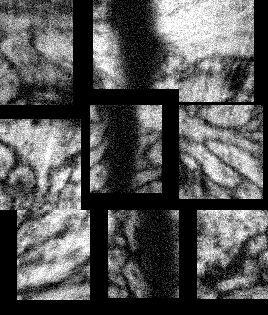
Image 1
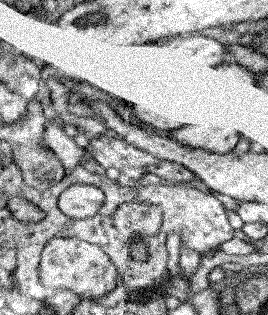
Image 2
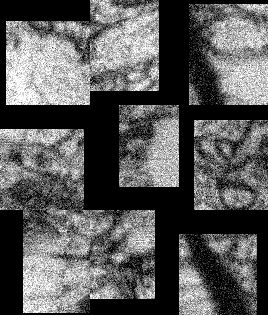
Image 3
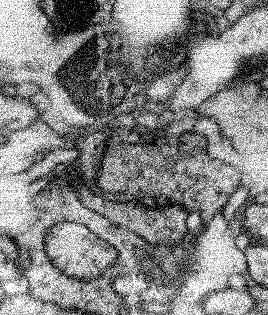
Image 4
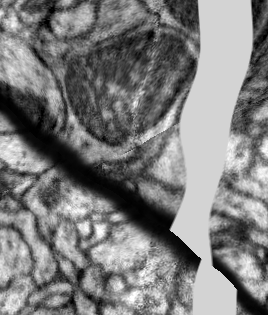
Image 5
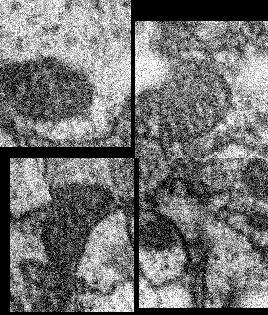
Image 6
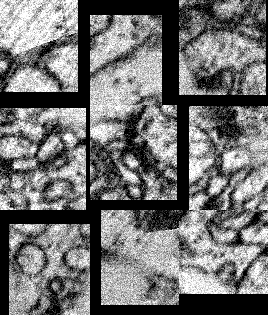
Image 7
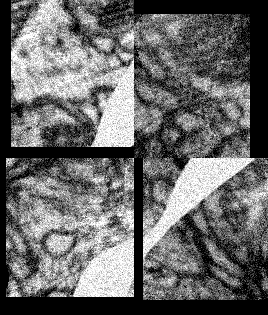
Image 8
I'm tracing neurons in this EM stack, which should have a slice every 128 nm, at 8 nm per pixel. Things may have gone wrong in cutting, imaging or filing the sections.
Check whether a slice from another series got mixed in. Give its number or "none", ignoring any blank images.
6

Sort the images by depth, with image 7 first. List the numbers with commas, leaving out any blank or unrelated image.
7, 2, 3, 1, 4, 5, 8

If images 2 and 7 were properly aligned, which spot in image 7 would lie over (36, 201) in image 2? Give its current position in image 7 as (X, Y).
(189, 274)

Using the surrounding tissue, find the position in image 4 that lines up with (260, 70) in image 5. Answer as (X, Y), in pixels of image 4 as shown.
(42, 71)

